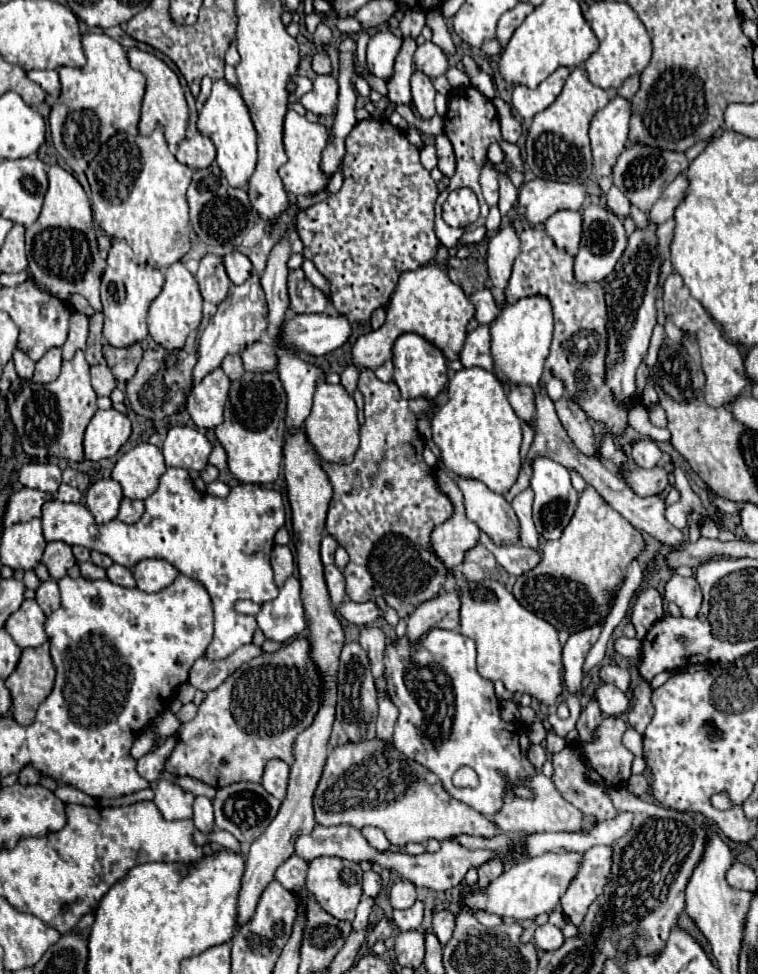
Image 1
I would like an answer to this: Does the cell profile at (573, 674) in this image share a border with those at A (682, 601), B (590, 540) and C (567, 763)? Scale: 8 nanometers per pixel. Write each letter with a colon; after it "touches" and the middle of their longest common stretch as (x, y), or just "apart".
A: apart
B: touches (585, 628)
C: apart

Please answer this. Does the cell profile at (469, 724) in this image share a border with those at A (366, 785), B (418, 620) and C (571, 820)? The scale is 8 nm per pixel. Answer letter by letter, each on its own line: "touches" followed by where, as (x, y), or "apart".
A: touches (439, 780)
B: touches (443, 628)
C: touches (518, 796)

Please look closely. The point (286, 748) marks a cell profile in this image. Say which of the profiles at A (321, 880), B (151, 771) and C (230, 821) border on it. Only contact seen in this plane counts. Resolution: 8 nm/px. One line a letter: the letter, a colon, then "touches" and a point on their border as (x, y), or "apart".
A: apart
B: touches (170, 752)
C: touches (238, 782)

